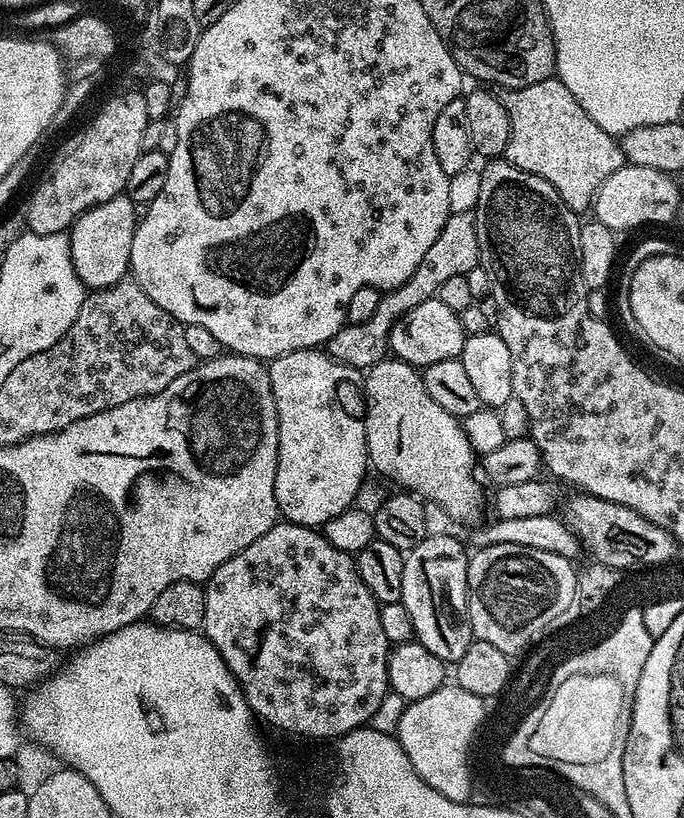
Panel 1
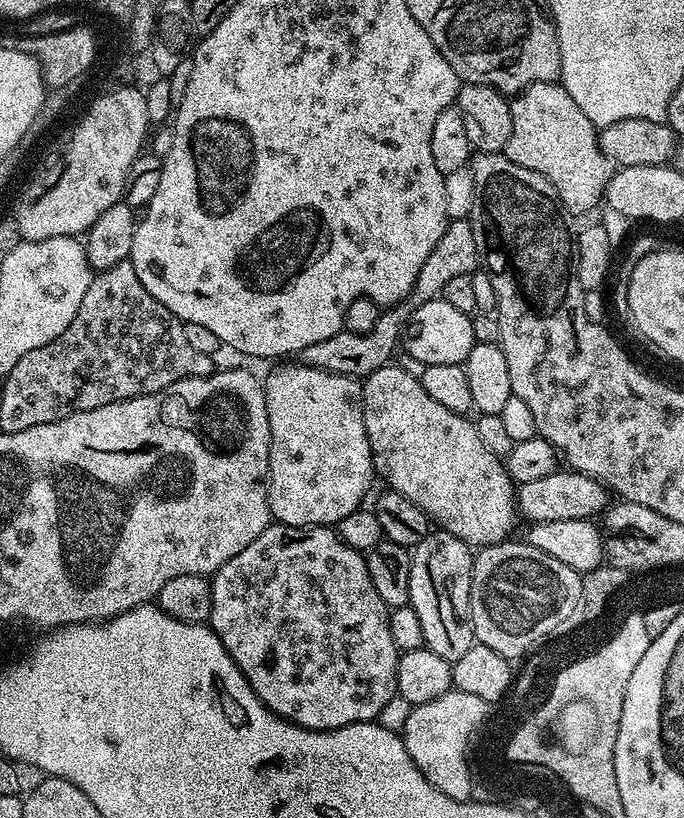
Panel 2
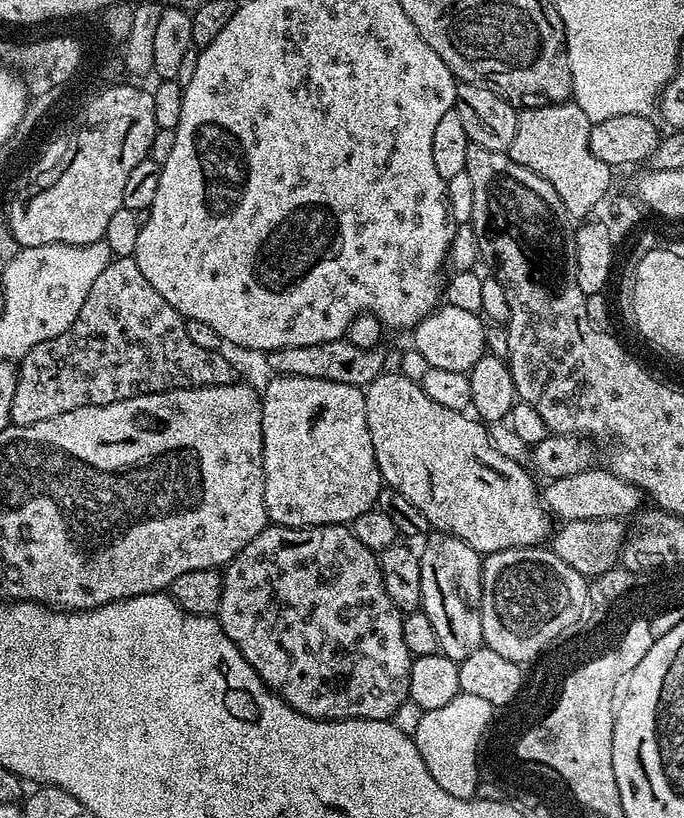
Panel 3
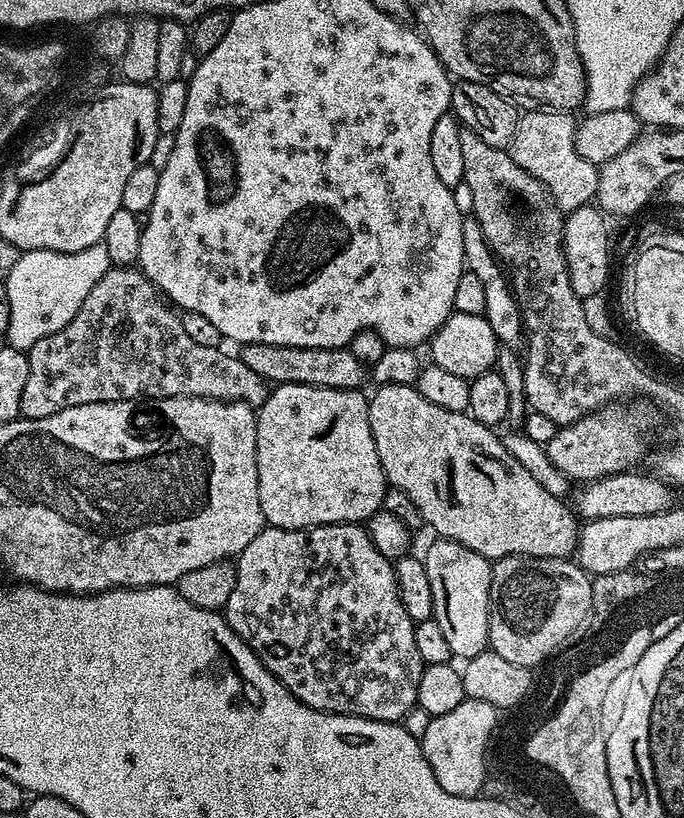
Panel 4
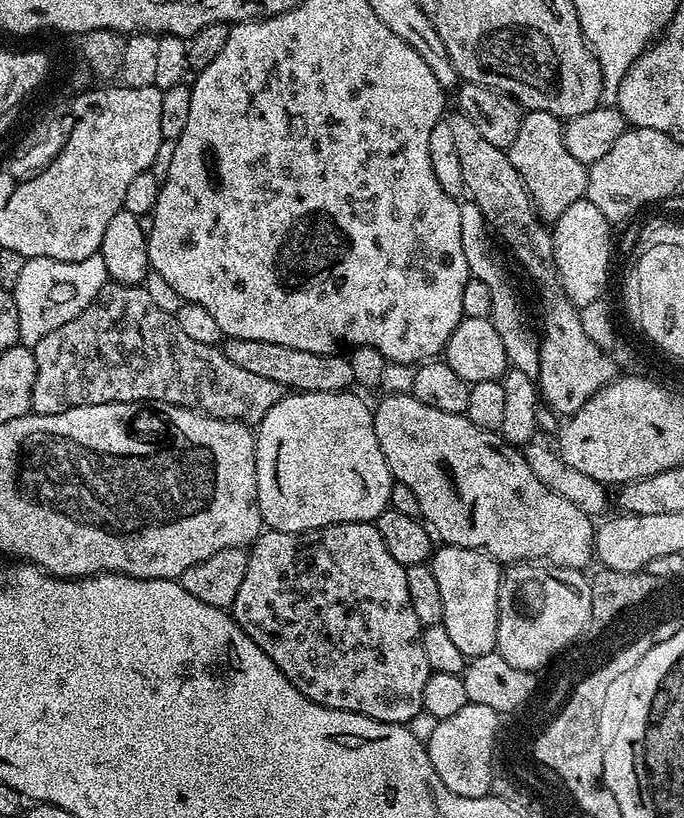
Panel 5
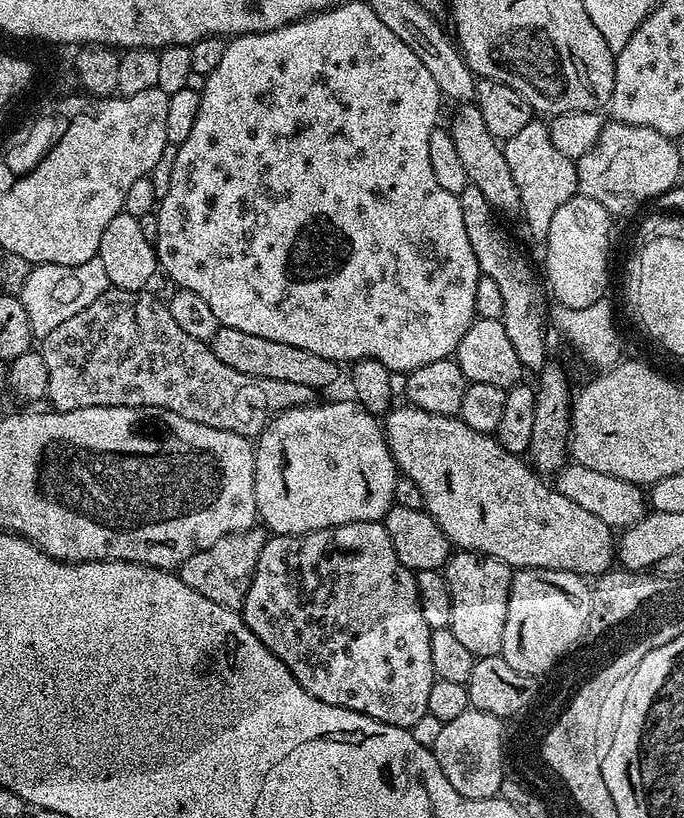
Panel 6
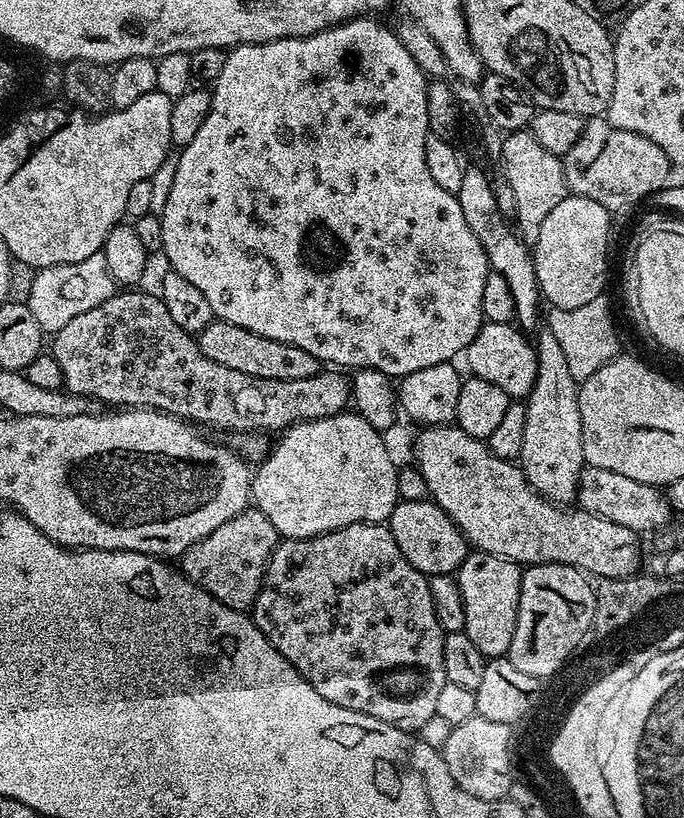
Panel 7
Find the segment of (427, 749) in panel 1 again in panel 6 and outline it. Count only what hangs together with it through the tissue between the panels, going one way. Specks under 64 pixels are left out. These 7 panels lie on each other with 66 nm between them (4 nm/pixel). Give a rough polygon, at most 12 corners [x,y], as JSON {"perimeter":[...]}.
{"perimeter":[[475,710],[444,721],[432,753],[450,786],[491,800],[500,729]]}

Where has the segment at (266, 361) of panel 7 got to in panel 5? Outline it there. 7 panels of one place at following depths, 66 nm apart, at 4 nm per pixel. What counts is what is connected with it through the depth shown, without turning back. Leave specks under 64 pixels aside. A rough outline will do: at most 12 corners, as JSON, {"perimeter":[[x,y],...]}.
{"perimeter":[[228,338],[234,366],[286,390],[347,392],[344,354]]}

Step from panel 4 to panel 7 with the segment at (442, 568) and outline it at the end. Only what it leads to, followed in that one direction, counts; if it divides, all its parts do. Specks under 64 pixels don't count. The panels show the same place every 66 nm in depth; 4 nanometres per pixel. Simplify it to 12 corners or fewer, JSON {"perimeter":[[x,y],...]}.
{"perimeter":[[472,550],[454,575],[463,632],[507,657],[521,565]]}

